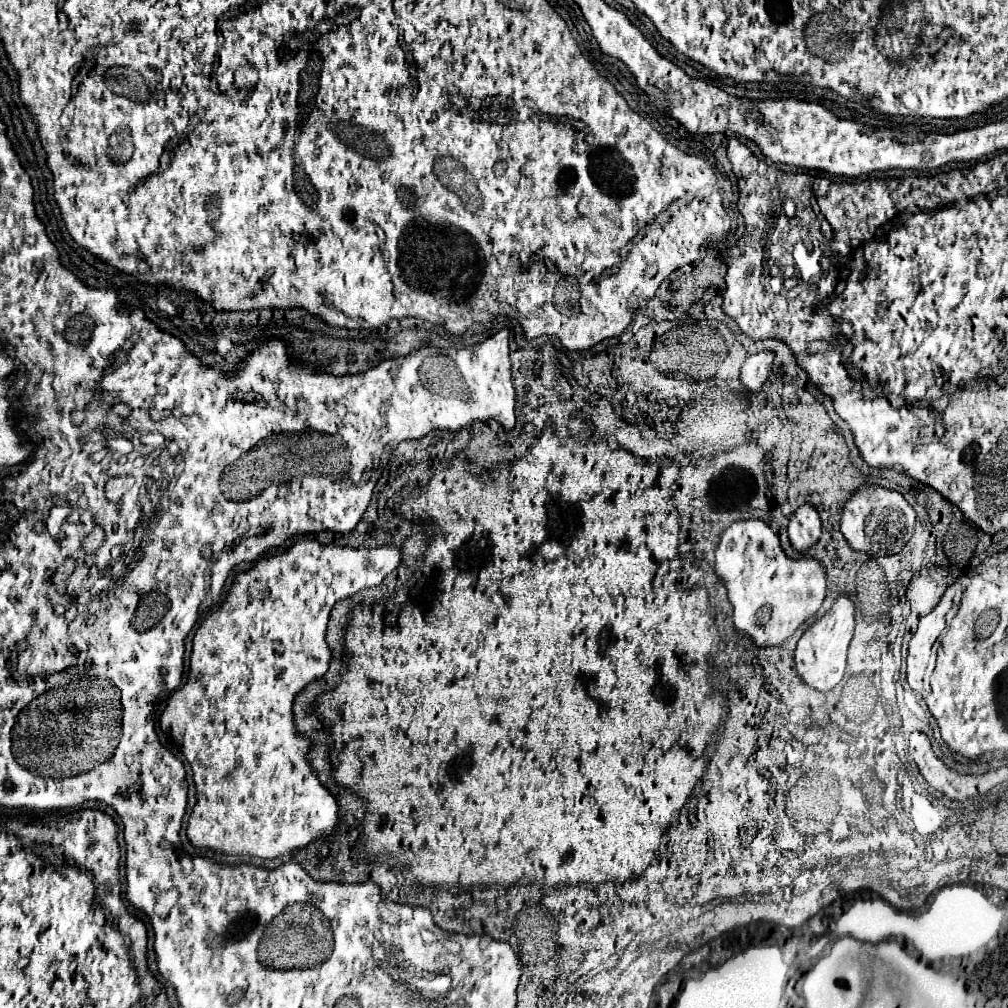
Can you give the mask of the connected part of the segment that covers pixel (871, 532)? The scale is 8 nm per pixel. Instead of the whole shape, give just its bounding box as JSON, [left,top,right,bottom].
[841,485,915,555]

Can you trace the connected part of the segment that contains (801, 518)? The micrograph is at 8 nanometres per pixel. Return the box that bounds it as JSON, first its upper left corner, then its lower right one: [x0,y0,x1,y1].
[789,505,821,551]

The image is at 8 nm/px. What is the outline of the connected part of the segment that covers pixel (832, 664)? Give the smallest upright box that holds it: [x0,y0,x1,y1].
[795,595,855,691]

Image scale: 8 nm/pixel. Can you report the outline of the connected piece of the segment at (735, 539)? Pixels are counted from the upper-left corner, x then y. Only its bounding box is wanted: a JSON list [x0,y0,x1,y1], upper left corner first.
[715,519,827,647]

